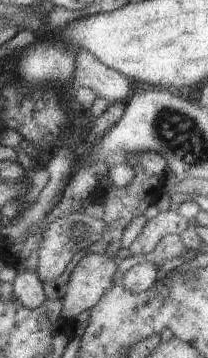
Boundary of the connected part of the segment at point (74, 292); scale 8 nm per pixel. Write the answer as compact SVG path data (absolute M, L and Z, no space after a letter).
M86 254L70 272L66 290L61 298L62 314L74 319L85 310L94 307L104 292L113 287L117 259L100 254Z

